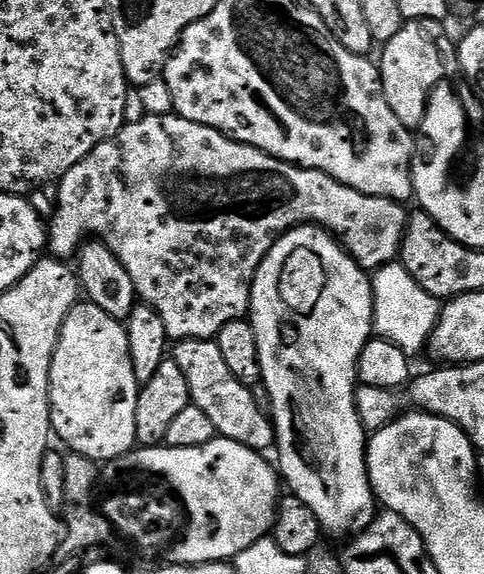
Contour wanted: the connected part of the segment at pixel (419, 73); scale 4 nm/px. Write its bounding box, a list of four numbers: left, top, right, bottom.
[380,20,460,132]

